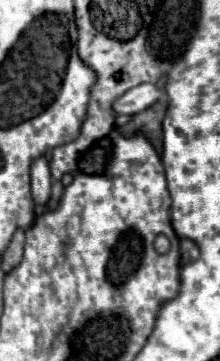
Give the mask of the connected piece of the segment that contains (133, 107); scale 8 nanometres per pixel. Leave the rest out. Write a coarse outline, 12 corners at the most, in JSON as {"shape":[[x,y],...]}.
{"shape":[[139,84],[113,108],[117,114],[137,114],[161,98],[155,84]]}

